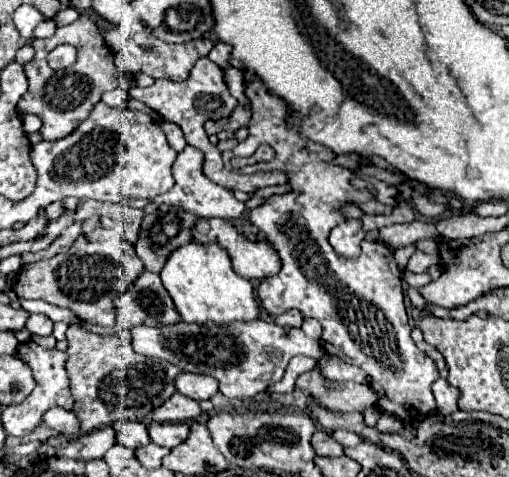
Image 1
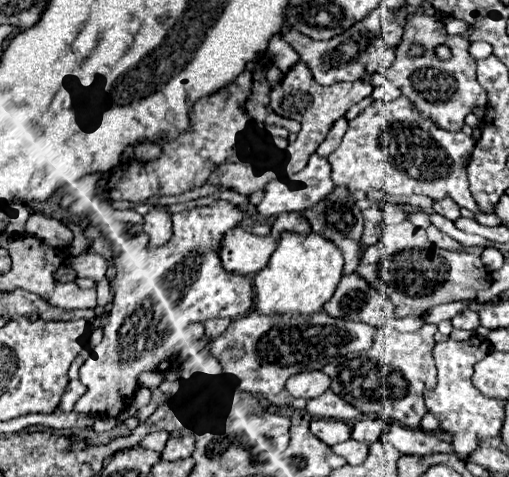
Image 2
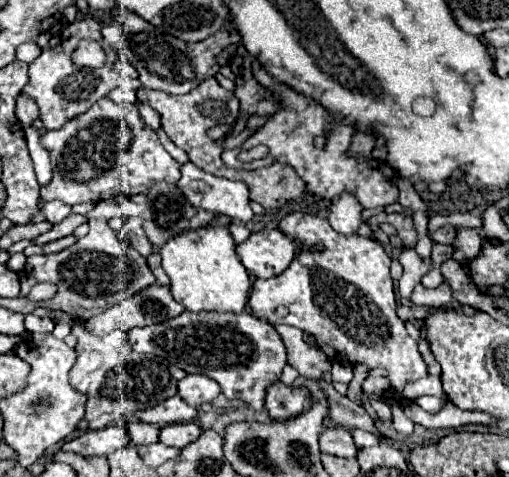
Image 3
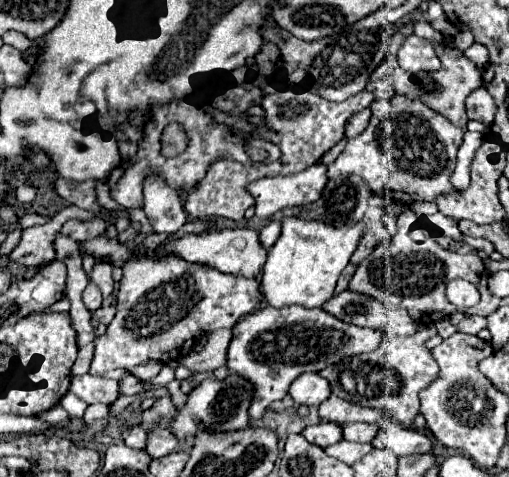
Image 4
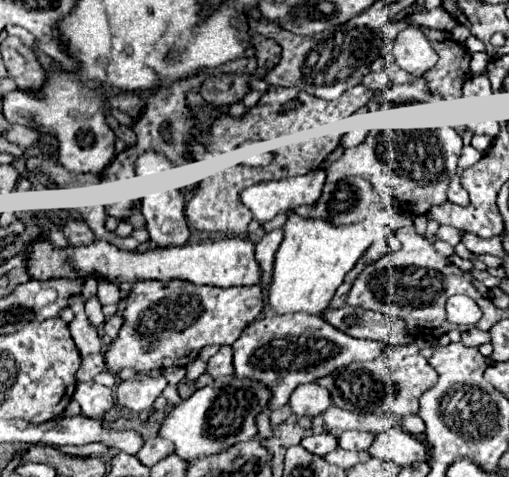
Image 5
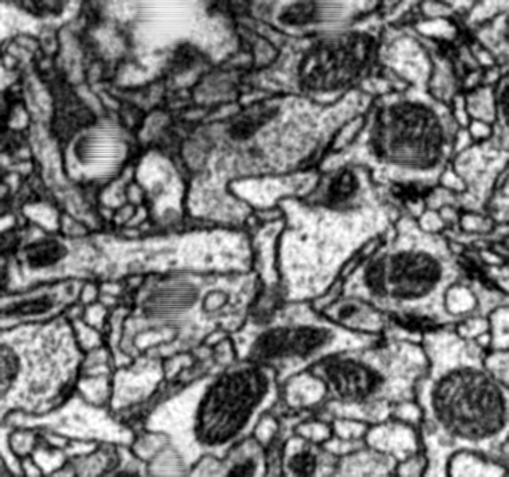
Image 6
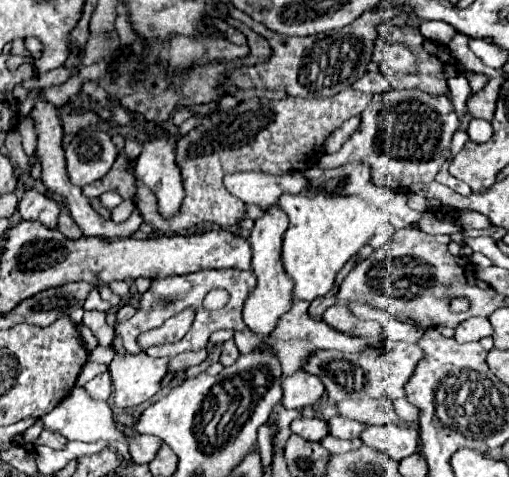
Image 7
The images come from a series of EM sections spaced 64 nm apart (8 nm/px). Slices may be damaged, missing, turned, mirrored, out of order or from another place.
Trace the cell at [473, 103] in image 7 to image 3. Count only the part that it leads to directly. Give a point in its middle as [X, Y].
[26, 112]

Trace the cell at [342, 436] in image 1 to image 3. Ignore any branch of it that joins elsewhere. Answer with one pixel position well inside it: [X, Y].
[362, 439]

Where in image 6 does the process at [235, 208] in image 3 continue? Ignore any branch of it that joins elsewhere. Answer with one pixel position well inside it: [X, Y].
[264, 193]

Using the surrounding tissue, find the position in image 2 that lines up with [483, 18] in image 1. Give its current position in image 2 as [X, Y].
[22, 14]

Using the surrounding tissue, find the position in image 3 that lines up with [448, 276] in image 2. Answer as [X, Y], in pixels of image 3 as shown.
[57, 280]

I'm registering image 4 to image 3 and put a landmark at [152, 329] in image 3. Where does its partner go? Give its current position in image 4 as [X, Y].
[356, 329]

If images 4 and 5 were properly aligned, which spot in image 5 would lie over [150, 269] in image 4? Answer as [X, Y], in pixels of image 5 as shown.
[152, 281]

